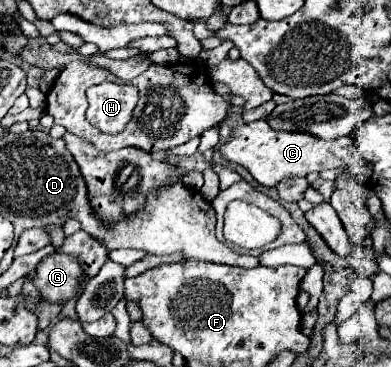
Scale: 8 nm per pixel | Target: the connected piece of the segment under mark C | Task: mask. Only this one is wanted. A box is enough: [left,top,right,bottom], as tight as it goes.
[221,120,372,186]

